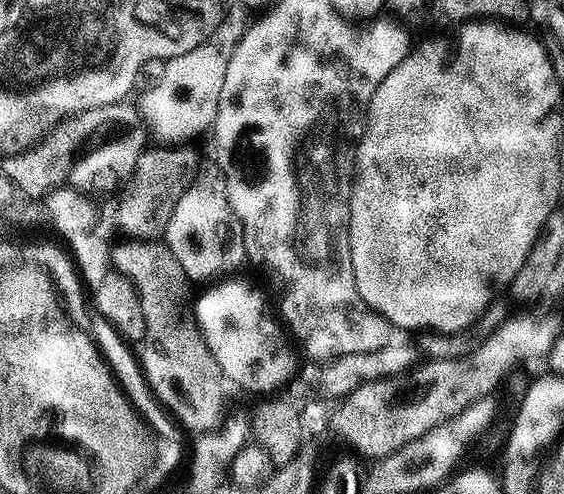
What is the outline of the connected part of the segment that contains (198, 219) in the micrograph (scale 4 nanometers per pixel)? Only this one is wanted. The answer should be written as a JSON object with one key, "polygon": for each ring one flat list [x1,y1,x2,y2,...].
{"polygon":[[204,164,181,199,177,199,177,207,167,224,165,244,177,263,181,263,181,271,185,271,191,283,211,283,234,274,231,273,234,269,245,265,247,252,243,242,243,228,231,209,225,179,218,165]]}

